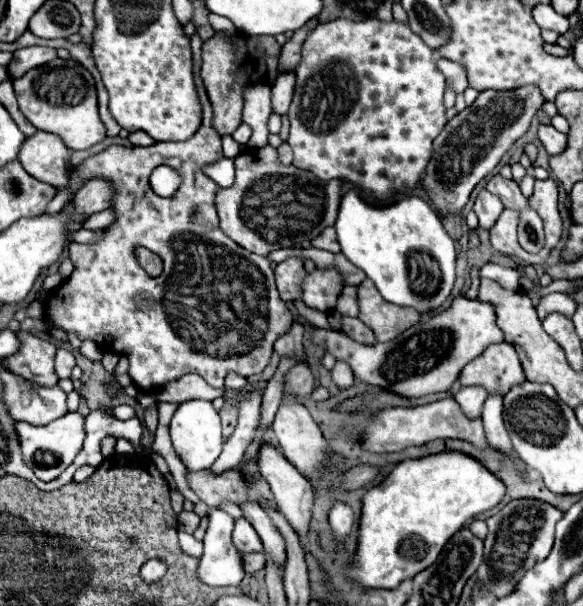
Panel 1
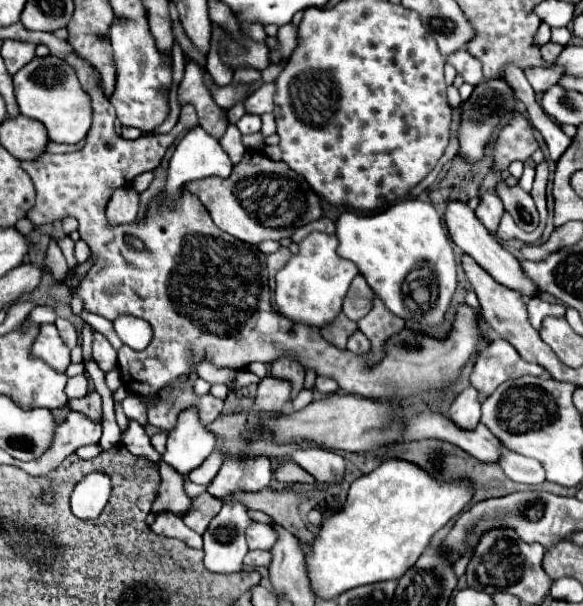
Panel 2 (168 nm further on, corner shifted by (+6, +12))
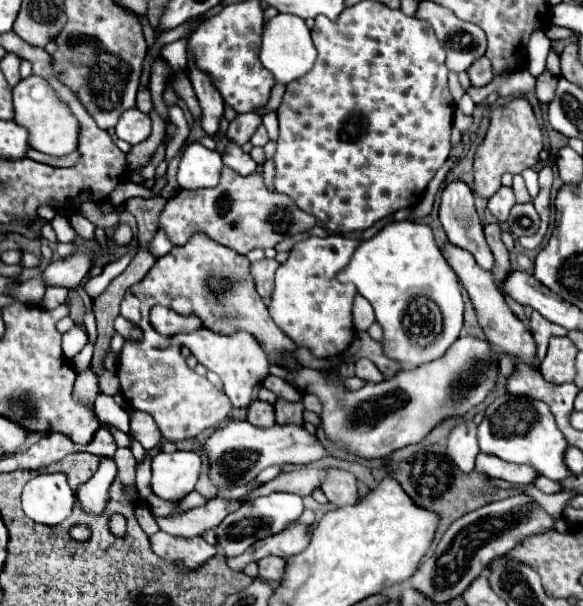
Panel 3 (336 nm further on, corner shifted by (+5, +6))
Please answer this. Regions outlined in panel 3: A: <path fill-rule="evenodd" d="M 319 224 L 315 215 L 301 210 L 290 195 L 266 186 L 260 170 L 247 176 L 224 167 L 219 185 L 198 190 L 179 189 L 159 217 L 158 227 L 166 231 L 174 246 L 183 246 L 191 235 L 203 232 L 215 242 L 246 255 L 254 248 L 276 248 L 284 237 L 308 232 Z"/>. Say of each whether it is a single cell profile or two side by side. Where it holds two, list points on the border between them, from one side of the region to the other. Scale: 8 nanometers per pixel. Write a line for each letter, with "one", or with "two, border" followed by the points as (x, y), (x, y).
A: one

